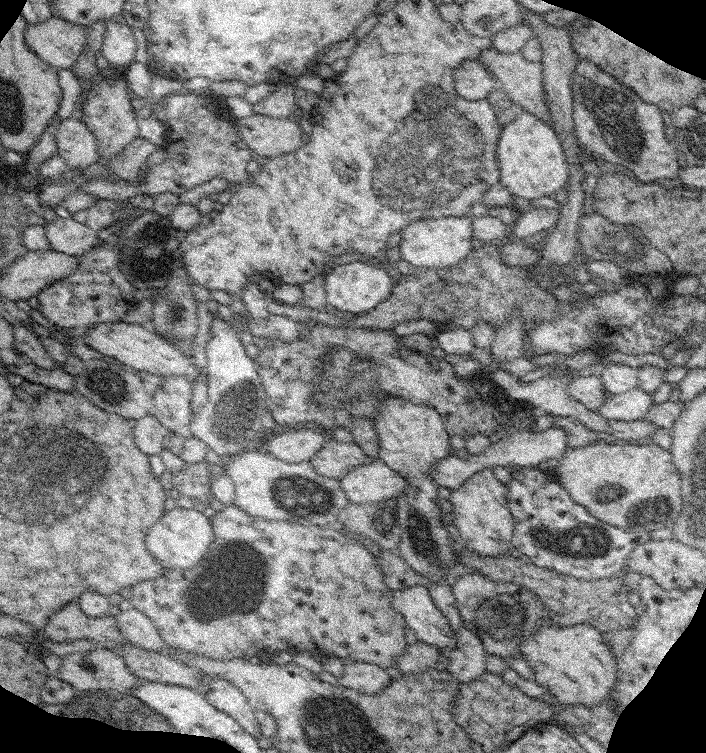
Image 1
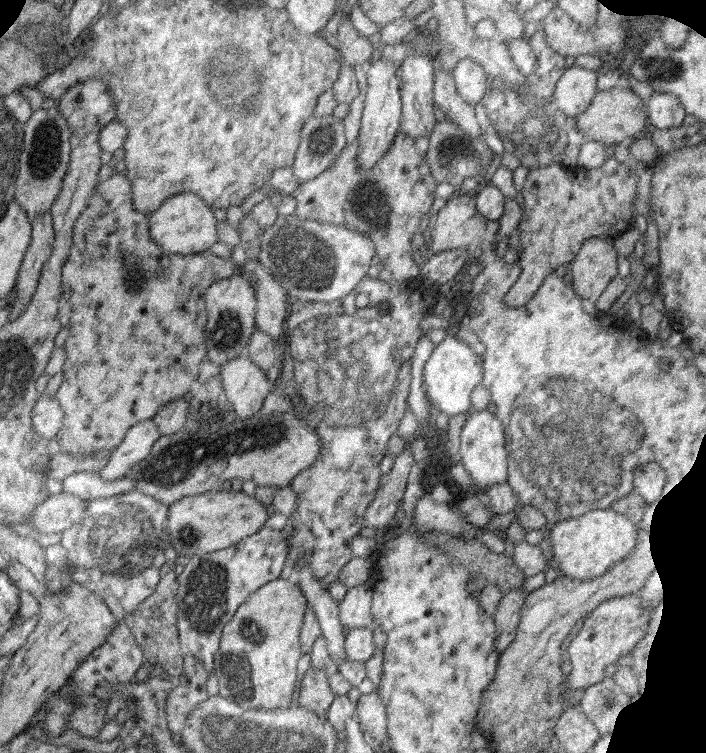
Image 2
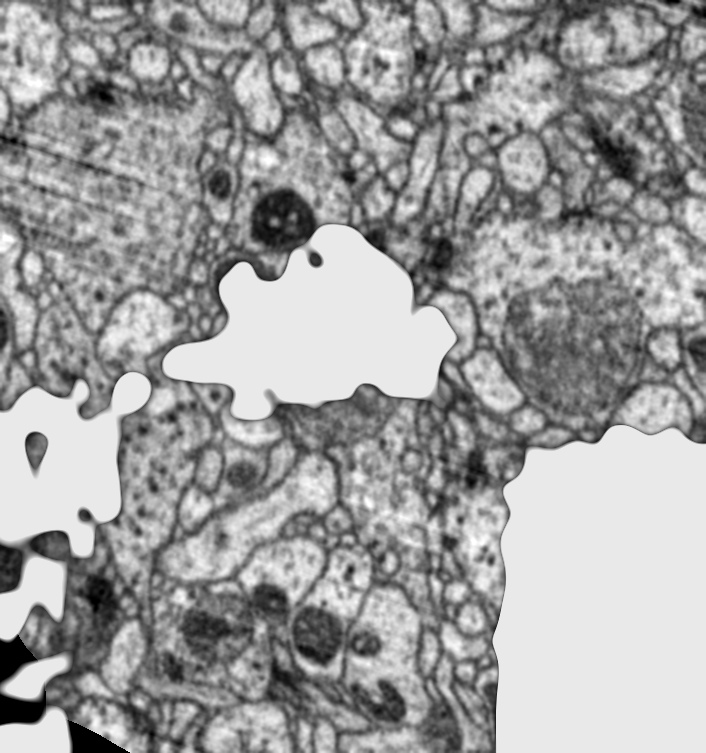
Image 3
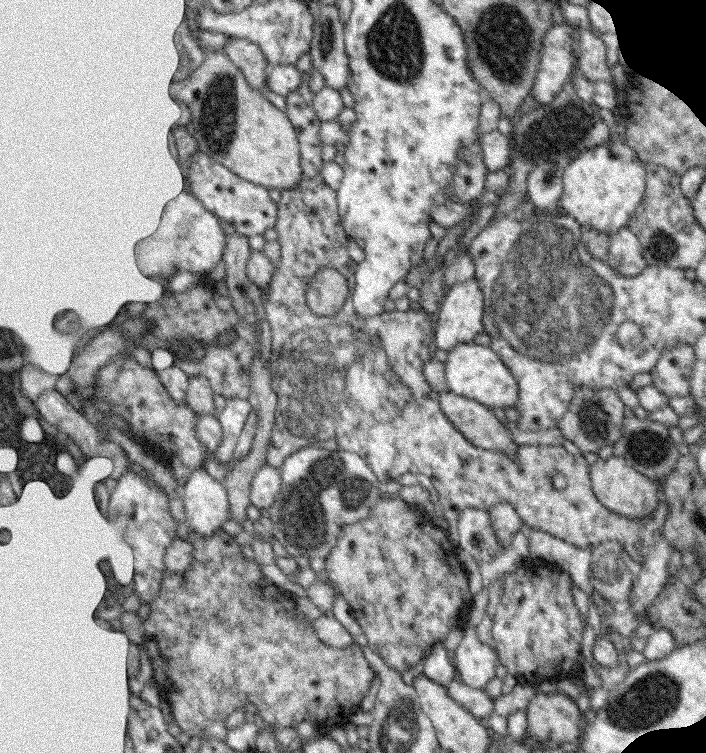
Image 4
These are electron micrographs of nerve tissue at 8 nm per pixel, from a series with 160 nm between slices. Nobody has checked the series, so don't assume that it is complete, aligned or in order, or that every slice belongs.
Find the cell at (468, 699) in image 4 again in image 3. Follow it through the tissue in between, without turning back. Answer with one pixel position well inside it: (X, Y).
(344, 10)

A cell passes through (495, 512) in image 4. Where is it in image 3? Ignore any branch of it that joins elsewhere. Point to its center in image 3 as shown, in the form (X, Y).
(369, 130)

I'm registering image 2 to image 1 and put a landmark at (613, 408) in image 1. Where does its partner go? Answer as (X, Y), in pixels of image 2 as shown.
(340, 638)

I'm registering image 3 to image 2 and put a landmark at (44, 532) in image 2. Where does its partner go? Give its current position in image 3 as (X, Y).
(143, 651)

